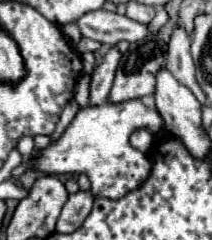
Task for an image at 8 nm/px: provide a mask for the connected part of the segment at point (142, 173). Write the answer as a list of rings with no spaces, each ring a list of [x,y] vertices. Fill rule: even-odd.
[[[139,99],[125,103],[103,103],[103,105],[87,105],[77,111],[71,125],[63,131],[63,135],[49,143],[45,149],[37,151],[35,159],[27,161],[27,169],[43,171],[47,175],[61,173],[85,173],[91,181],[93,197],[121,199],[129,191],[141,187],[141,183],[151,175],[153,161],[131,147],[129,135],[135,129],[159,131],[163,127],[163,119],[155,109],[145,107]]]

